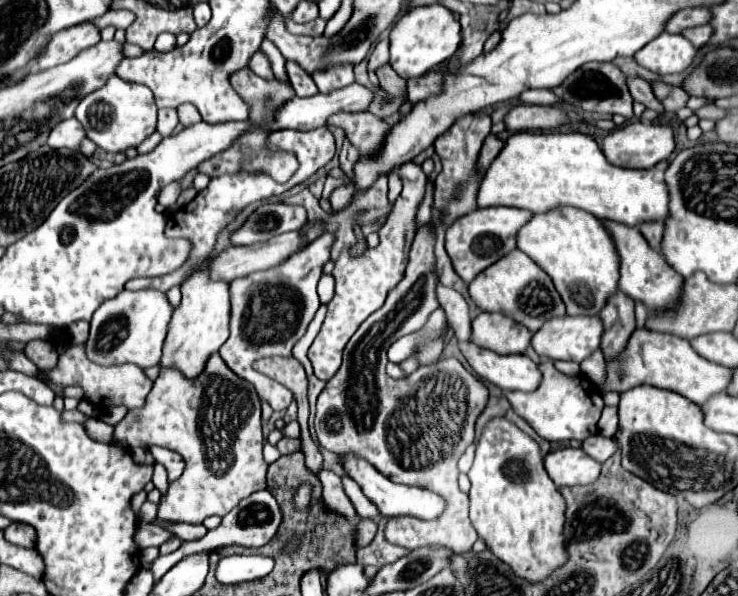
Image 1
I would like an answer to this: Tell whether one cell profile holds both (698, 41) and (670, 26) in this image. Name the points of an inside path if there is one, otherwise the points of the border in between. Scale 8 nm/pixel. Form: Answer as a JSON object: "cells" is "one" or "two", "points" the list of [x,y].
{"cells":"two","points":[[680,34],[680,32],[684,31],[685,29],[709,24]]}

